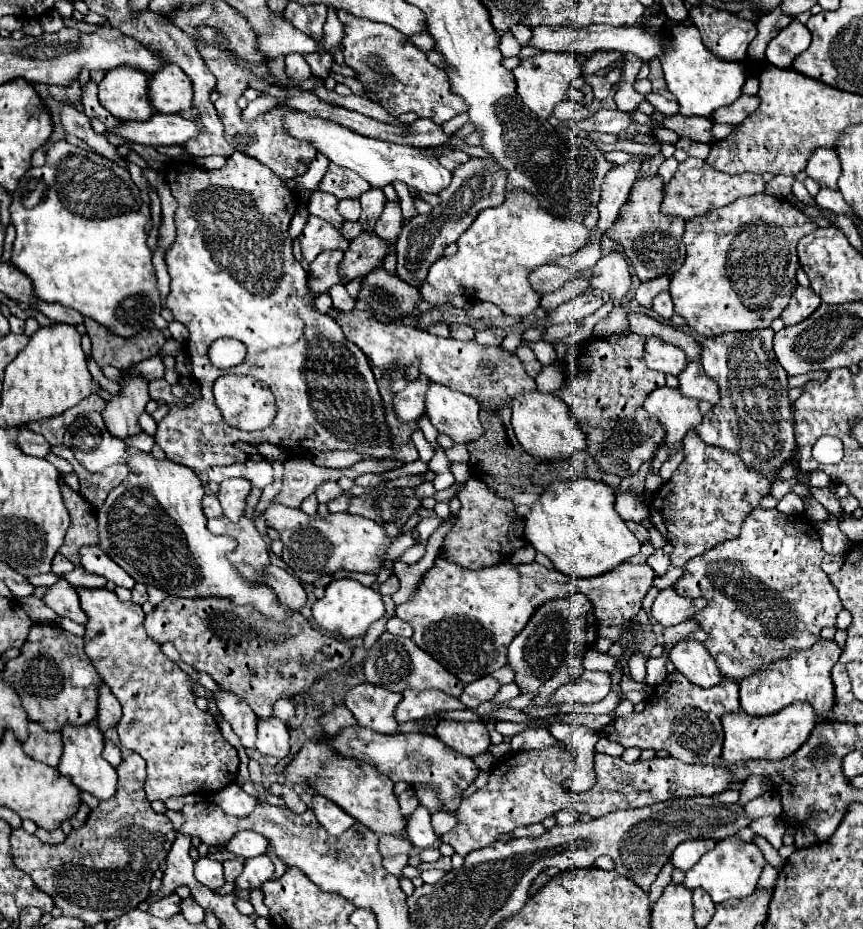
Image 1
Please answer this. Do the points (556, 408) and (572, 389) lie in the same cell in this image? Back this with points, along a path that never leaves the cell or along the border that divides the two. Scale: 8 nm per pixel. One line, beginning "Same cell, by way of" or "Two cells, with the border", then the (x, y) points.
Two cells, with the border (553, 393), (566, 402), (576, 423), (580, 425), (582, 431), (586, 434), (586, 450)

